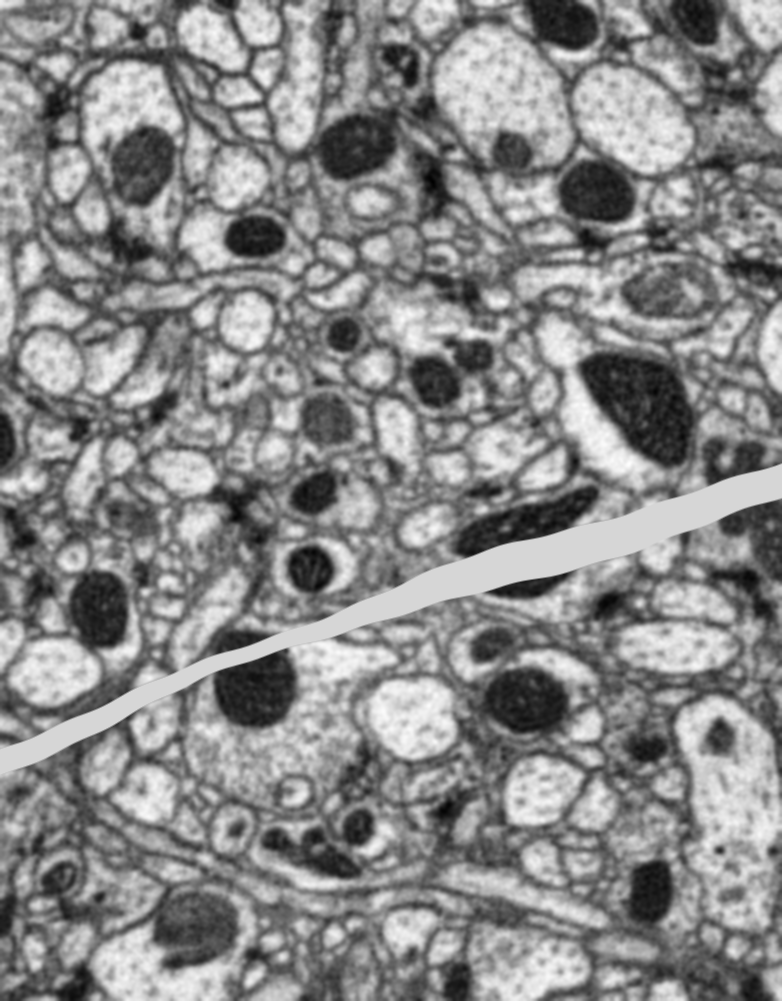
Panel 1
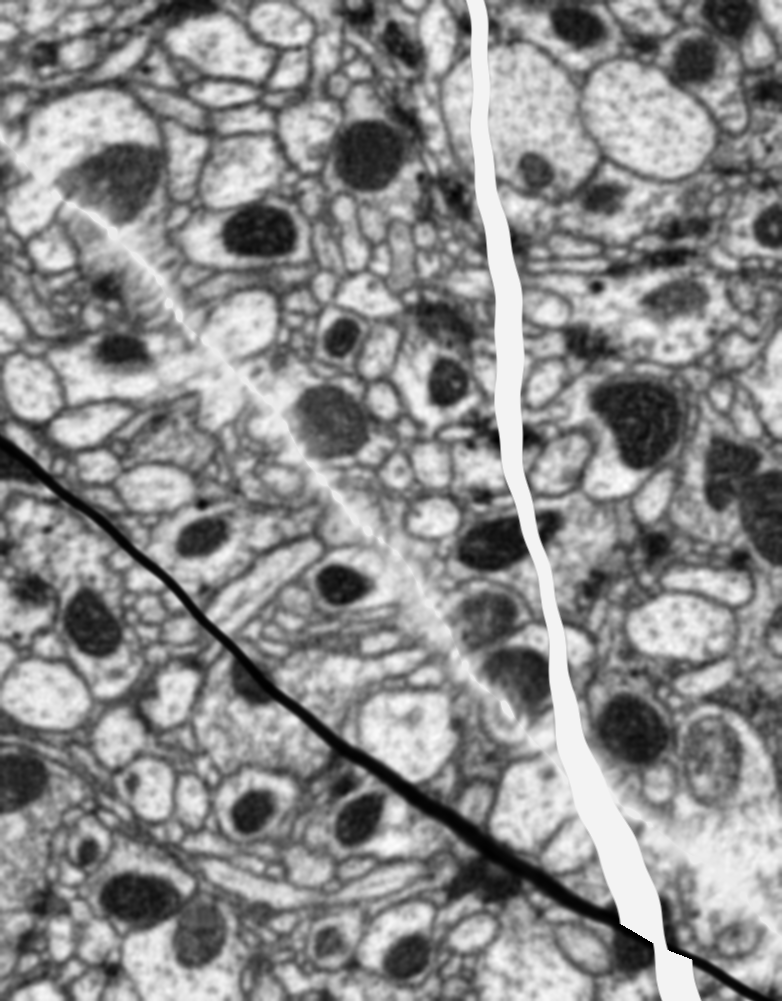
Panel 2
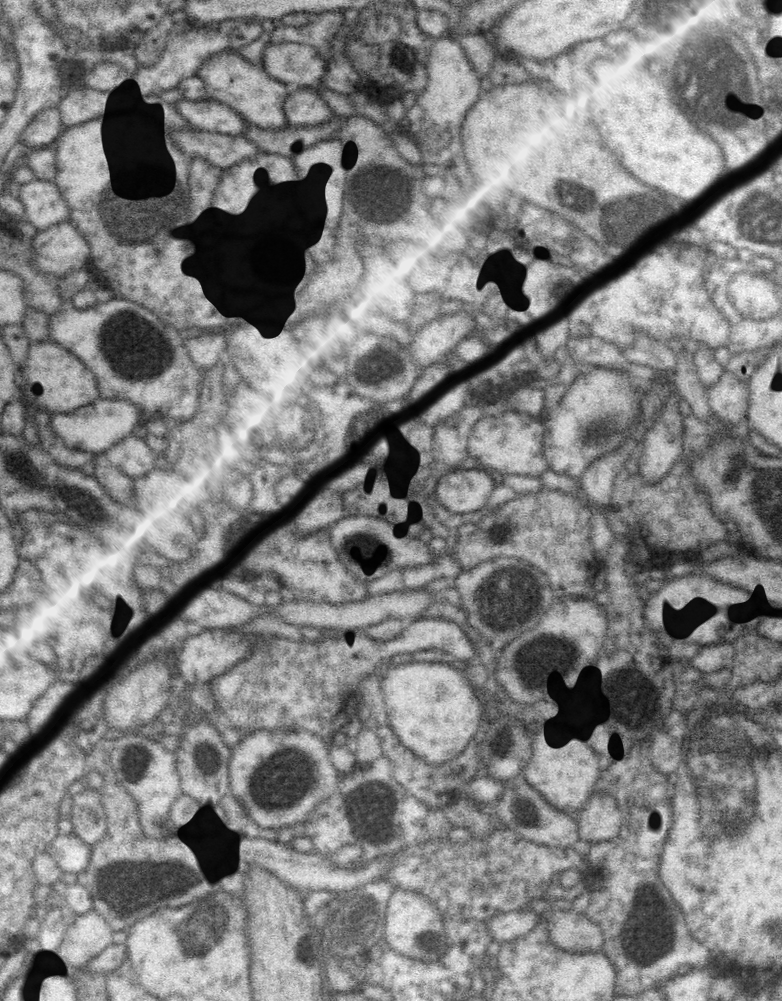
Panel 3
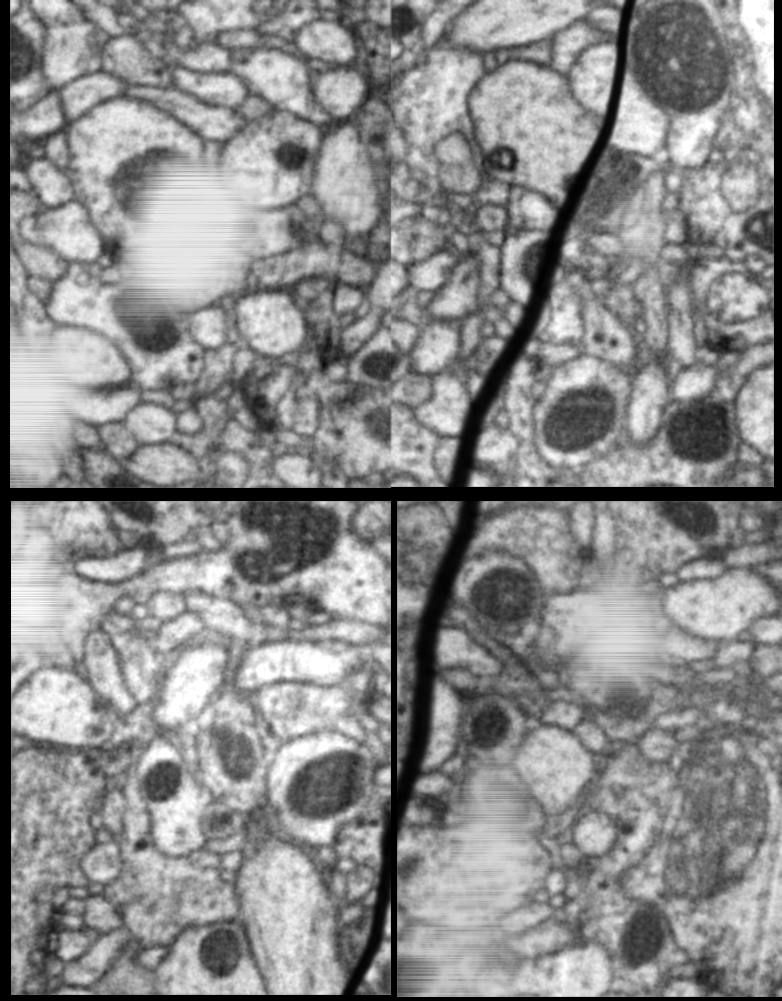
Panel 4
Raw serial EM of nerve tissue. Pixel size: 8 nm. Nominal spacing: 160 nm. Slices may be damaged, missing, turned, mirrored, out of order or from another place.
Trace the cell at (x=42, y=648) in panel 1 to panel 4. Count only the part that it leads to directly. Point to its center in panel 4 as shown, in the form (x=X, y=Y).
(x=58, y=705)

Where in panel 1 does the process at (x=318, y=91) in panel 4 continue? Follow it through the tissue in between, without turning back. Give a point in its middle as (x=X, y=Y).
(x=266, y=67)

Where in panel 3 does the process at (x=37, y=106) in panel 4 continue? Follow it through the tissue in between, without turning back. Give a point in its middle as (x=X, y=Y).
(x=45, y=130)

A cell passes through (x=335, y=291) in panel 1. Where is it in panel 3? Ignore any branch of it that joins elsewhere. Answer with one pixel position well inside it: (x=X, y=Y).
(x=395, y=299)

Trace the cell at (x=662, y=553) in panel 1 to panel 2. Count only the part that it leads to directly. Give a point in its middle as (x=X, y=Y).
(x=650, y=503)

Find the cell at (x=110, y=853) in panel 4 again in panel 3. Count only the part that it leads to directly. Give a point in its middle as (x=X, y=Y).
(x=69, y=854)

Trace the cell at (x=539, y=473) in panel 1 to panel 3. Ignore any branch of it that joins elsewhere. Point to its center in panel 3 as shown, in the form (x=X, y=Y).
(x=591, y=421)

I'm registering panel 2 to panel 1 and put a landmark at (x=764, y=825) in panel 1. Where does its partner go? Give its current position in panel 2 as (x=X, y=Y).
(x=755, y=848)

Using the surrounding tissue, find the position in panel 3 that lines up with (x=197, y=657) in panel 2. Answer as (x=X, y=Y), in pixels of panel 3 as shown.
(x=202, y=640)

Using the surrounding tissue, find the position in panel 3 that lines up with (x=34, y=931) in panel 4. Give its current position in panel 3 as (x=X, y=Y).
(x=12, y=917)

